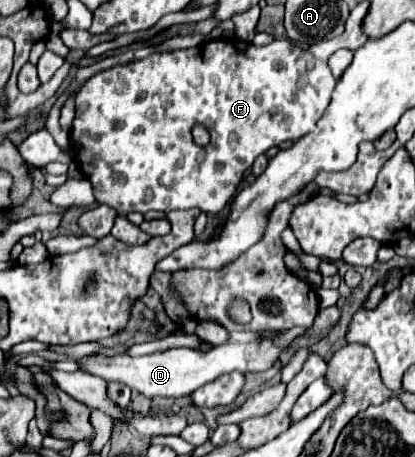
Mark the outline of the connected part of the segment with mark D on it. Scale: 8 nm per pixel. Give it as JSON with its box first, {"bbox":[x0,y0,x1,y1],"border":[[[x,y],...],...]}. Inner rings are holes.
{"bbox":[76,332,282,398],"border":[[[232,332],[228,344],[214,346],[208,354],[200,354],[198,350],[192,350],[192,348],[170,348],[164,352],[154,352],[154,354],[146,354],[138,358],[132,358],[128,354],[122,354],[122,356],[90,354],[90,356],[82,356],[76,362],[82,372],[100,376],[106,382],[128,384],[132,390],[148,398],[156,398],[156,396],[180,398],[216,380],[216,376],[228,374],[232,370],[240,370],[240,372],[268,370],[280,358],[282,350],[276,348],[270,340],[260,340],[260,338],[262,334],[256,334],[256,332]]]}

